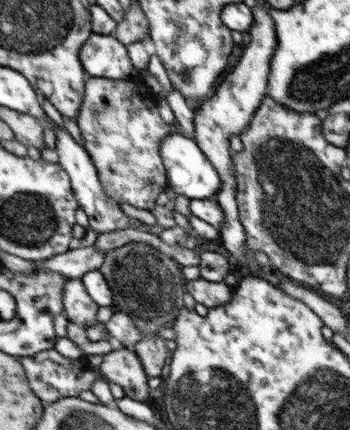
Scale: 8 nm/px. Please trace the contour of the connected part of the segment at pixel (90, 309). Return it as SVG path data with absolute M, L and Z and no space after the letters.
M67 278L64 290L64 311L69 323L75 323L84 327L84 324L93 323L96 320L98 306L86 293L81 278Z

